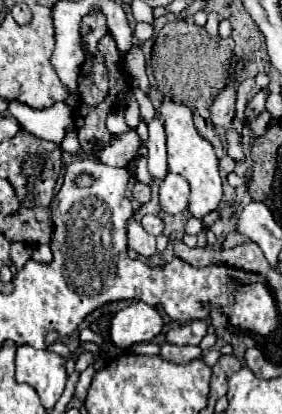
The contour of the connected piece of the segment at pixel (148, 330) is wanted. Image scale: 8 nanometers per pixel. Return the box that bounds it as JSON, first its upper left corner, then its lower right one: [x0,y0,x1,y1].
[109,300,165,350]

